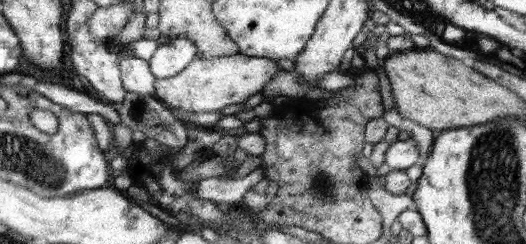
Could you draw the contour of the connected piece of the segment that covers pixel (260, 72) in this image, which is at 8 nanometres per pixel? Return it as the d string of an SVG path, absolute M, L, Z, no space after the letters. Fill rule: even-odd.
M243 53L215 58L196 58L185 70L168 79L157 79L155 97L168 108L185 112L215 112L230 104L239 104L261 93L279 72L273 59Z

